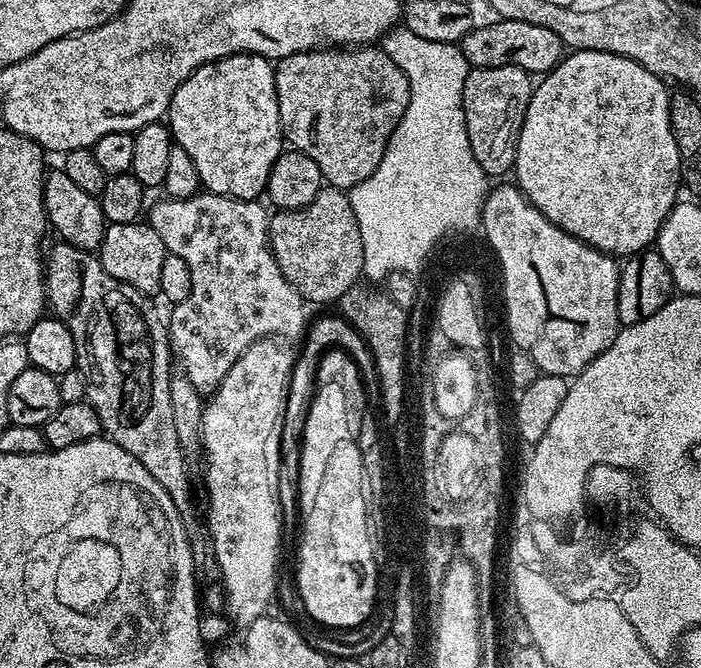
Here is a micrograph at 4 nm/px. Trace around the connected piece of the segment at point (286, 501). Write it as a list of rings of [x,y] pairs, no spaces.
[[[339,314],[333,316],[320,316],[316,321],[309,323],[306,328],[306,335],[303,337],[304,349],[298,352],[292,365],[292,377],[288,387],[286,398],[286,414],[282,418],[282,446],[280,447],[280,469],[278,470],[278,502],[280,513],[285,525],[292,526],[298,520],[298,505],[300,502],[300,447],[304,441],[304,427],[308,411],[312,405],[312,395],[318,391],[316,383],[316,371],[322,354],[329,348],[341,348],[358,366],[360,377],[365,382],[376,380],[376,367],[374,358],[366,346],[366,342],[354,330],[351,324]]]

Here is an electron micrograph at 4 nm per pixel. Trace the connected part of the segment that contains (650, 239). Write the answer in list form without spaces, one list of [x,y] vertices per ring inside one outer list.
[[[602,50],[569,51],[564,59],[541,80],[544,81],[541,84],[539,81],[532,89],[530,106],[522,122],[522,130],[518,134],[518,150],[514,169],[516,187],[539,212],[546,214],[546,218],[550,218],[550,222],[566,230],[566,234],[586,242],[591,248],[597,248],[599,252],[604,252],[607,256],[627,258],[635,256],[637,252],[651,249],[655,245],[662,222],[666,222],[670,210],[678,203],[679,196],[676,195],[680,192],[682,157],[678,150],[678,142],[674,142],[674,134],[670,130],[670,106],[668,105],[670,92],[665,81],[659,80],[654,74],[650,74],[650,70],[646,70],[641,64],[630,58]]]

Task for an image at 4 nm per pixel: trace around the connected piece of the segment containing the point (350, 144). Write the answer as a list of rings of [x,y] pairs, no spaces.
[[[383,47],[295,52],[275,61],[274,71],[285,141],[314,158],[331,187],[347,190],[370,178],[410,102],[406,74],[394,66]]]

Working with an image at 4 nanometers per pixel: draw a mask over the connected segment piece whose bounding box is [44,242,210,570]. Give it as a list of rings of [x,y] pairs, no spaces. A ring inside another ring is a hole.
[[[56,242],[52,249],[47,249],[44,266],[44,295],[51,315],[60,320],[74,337],[76,367],[86,382],[86,400],[98,414],[100,427],[107,439],[114,441],[126,454],[138,458],[142,466],[153,476],[154,482],[170,494],[170,502],[182,518],[186,538],[190,542],[192,561],[198,570],[204,570],[210,564],[210,541],[206,535],[205,525],[196,517],[192,506],[192,488],[188,485],[188,476],[184,473],[184,454],[186,448],[180,444],[174,415],[171,410],[170,349],[165,321],[160,320],[153,301],[143,292],[134,290],[134,286],[110,278],[100,264],[99,255],[82,250],[73,244]]]

